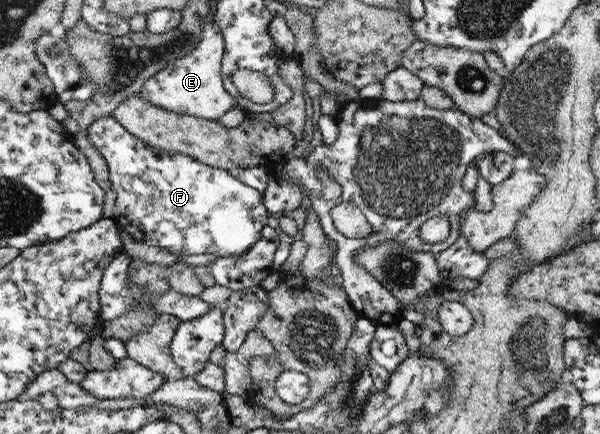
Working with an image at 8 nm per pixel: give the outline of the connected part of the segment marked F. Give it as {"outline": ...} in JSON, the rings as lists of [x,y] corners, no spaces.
{"outline":[[[113,114],[107,115],[107,117],[101,117],[101,119],[95,121],[95,123],[90,127],[89,135],[91,136],[93,143],[96,143],[97,149],[101,151],[102,156],[105,158],[106,164],[108,165],[110,182],[112,183],[112,188],[116,193],[116,202],[115,207],[113,208],[112,218],[115,220],[118,227],[123,231],[127,231],[127,233],[131,235],[137,243],[151,247],[160,247],[161,249],[170,251],[175,255],[197,255],[210,253],[218,255],[218,257],[237,258],[261,239],[261,229],[267,225],[267,215],[271,215],[265,211],[266,205],[263,205],[264,199],[261,199],[261,192],[253,186],[242,182],[240,178],[230,174],[228,170],[209,166],[204,162],[200,162],[197,158],[191,157],[189,154],[161,153],[153,146],[141,141],[140,138],[138,138],[136,134],[133,134],[122,122],[117,121],[117,119],[113,117]]]}

